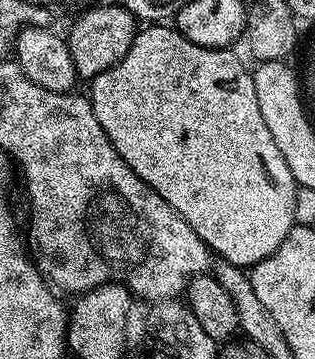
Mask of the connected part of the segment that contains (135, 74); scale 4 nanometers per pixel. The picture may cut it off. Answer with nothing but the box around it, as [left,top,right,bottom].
[89,25,297,269]

